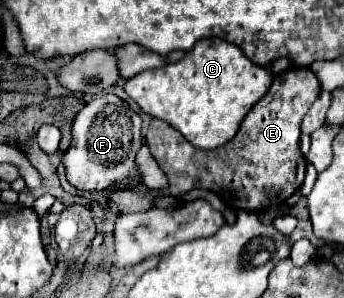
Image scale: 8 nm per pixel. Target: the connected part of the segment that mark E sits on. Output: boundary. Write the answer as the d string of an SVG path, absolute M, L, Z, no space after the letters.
M289 68L273 78L273 84L269 92L249 110L249 114L243 118L239 132L233 140L227 144L215 148L215 150L201 150L195 148L191 142L183 138L181 132L177 132L173 126L169 126L165 120L151 118L151 126L145 136L145 144L149 146L153 158L157 160L159 168L167 176L167 188L159 190L163 196L181 196L193 188L205 188L215 194L221 194L221 200L231 206L233 210L245 208L247 212L263 212L265 208L279 208L285 206L287 200L301 188L305 178L305 156L299 150L299 138L301 138L301 122L303 116L309 112L311 104L321 92L321 84L317 76L309 68Z

